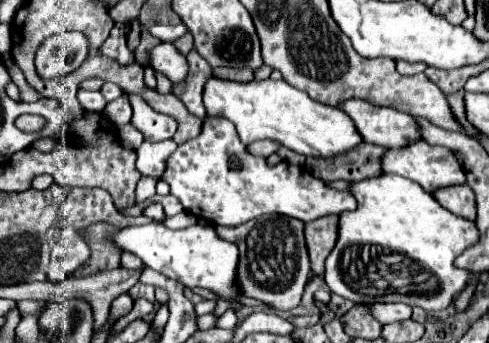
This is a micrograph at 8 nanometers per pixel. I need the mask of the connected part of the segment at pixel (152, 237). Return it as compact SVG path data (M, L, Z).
M150 223L142 227L126 227L114 235L114 243L122 251L130 251L142 259L144 265L164 273L170 279L178 279L186 287L208 289L228 303L238 303L244 293L236 281L238 247L232 241L224 241L212 225L192 225L180 231L166 229L162 223Z

